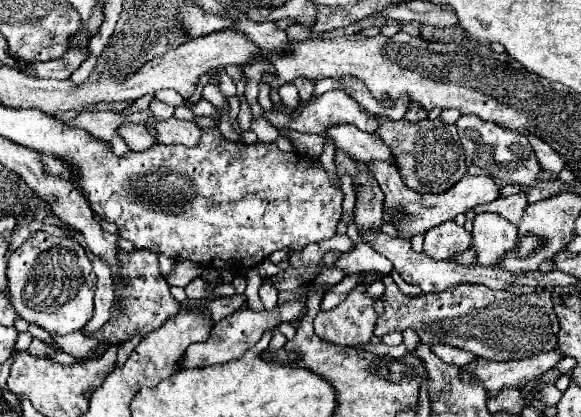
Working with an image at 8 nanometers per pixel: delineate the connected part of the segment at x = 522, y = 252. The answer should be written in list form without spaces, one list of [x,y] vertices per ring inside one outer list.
[[[534,234],[530,236],[522,236],[514,248],[514,252],[518,252],[518,256],[530,256],[530,252],[534,252],[534,248],[538,248],[538,240],[534,240]]]

